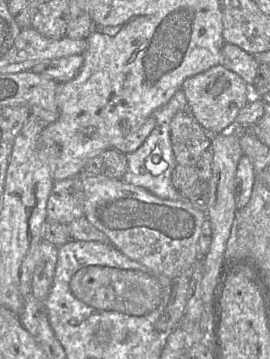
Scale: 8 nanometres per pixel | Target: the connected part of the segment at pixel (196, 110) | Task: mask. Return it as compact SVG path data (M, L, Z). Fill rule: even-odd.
M222 64L186 79L181 90L187 100L187 110L209 134L224 133L234 128L238 113L254 96L251 87Z

